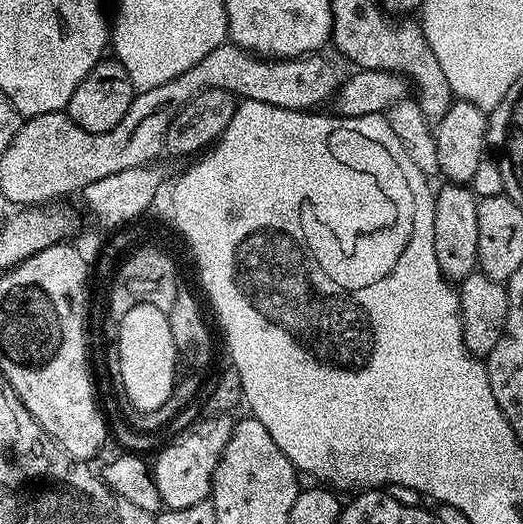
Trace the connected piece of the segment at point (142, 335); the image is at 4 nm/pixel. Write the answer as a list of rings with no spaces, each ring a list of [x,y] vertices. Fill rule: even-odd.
[[[137,304],[137,308],[129,308],[129,312],[125,312],[125,316],[117,323],[117,330],[119,330],[117,379],[123,385],[123,390],[127,393],[133,409],[140,410],[139,414],[143,416],[154,415],[156,411],[162,410],[168,405],[166,402],[170,400],[171,393],[175,390],[177,355],[173,334],[170,331],[168,311],[153,308],[153,304]]]

